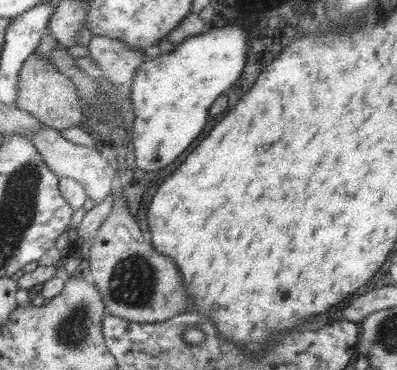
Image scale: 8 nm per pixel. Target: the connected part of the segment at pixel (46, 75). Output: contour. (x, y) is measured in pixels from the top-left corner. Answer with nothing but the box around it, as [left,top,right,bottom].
[17,54,88,131]

